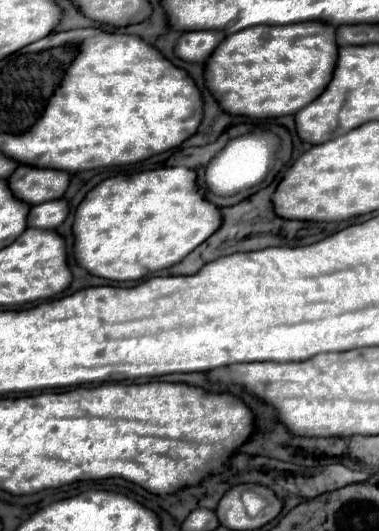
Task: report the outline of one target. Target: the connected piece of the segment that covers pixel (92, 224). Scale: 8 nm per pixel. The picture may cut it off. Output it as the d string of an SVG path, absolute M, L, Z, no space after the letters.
M186 166L144 170L130 176L112 176L92 188L76 210L74 254L90 274L108 280L140 280L152 272L170 268L222 226L222 212L204 198L196 184L196 172Z

